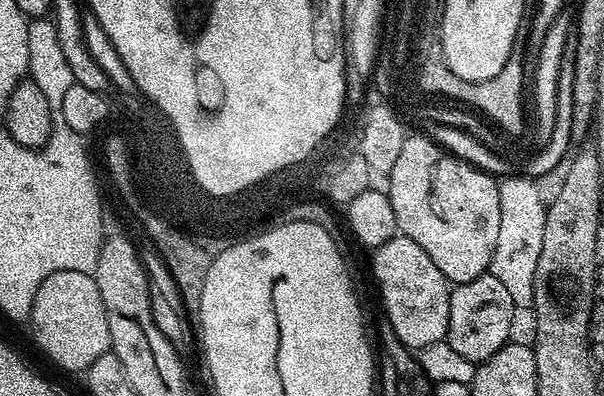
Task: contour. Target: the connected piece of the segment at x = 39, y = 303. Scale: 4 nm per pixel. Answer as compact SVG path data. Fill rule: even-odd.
M54 272L54 276L46 276L34 296L30 327L36 337L36 346L56 366L64 370L80 370L87 372L98 360L98 356L109 353L112 349L110 340L110 324L106 324L106 308L102 304L102 296L98 292L95 277L82 272Z

